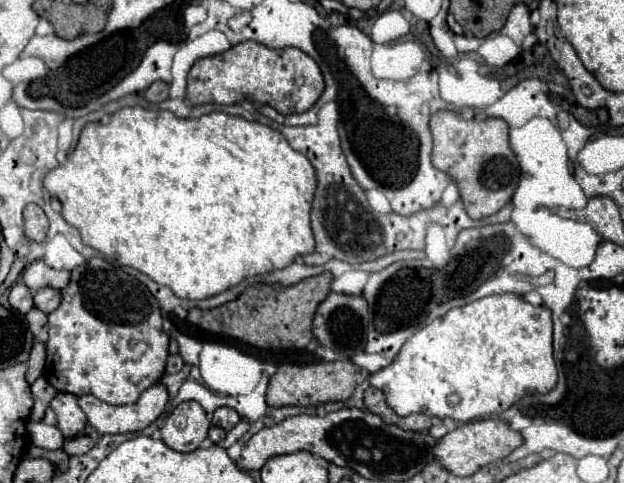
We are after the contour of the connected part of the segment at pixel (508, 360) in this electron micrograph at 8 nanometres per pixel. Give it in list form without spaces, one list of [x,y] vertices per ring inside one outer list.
[[[520,294],[486,296],[486,298],[480,298],[480,300],[470,302],[466,306],[452,308],[448,314],[444,314],[444,318],[436,318],[426,328],[418,330],[412,338],[406,340],[406,344],[402,346],[402,350],[398,352],[398,356],[394,358],[394,362],[390,366],[386,366],[386,368],[382,368],[382,370],[378,370],[376,374],[370,376],[370,384],[374,384],[374,388],[384,392],[386,402],[400,416],[410,416],[410,414],[416,414],[416,412],[424,412],[428,416],[438,416],[438,418],[450,416],[456,422],[470,422],[470,420],[478,420],[478,418],[488,418],[492,414],[500,414],[500,412],[508,410],[514,402],[522,400],[528,394],[548,394],[552,388],[556,388],[558,370],[556,370],[554,356],[552,356],[552,326],[554,326],[552,324],[552,312],[548,308],[544,308],[544,306],[532,306]]]

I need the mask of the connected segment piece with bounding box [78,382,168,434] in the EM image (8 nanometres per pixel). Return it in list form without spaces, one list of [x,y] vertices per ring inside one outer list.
[[[160,382],[148,388],[136,404],[112,406],[96,396],[80,396],[78,406],[86,414],[88,422],[98,430],[98,434],[124,434],[140,432],[150,426],[168,404],[168,388]]]

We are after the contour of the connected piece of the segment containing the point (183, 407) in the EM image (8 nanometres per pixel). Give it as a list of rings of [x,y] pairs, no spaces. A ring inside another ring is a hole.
[[[182,402],[162,426],[162,442],[176,452],[194,452],[208,436],[210,422],[198,402]]]

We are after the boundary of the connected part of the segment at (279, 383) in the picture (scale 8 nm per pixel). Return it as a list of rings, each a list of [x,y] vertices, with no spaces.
[[[336,360],[336,362],[316,362],[316,364],[282,364],[278,372],[270,378],[266,402],[274,408],[280,406],[316,406],[326,402],[344,402],[352,396],[354,386],[364,382],[368,372],[352,364],[350,360]]]

